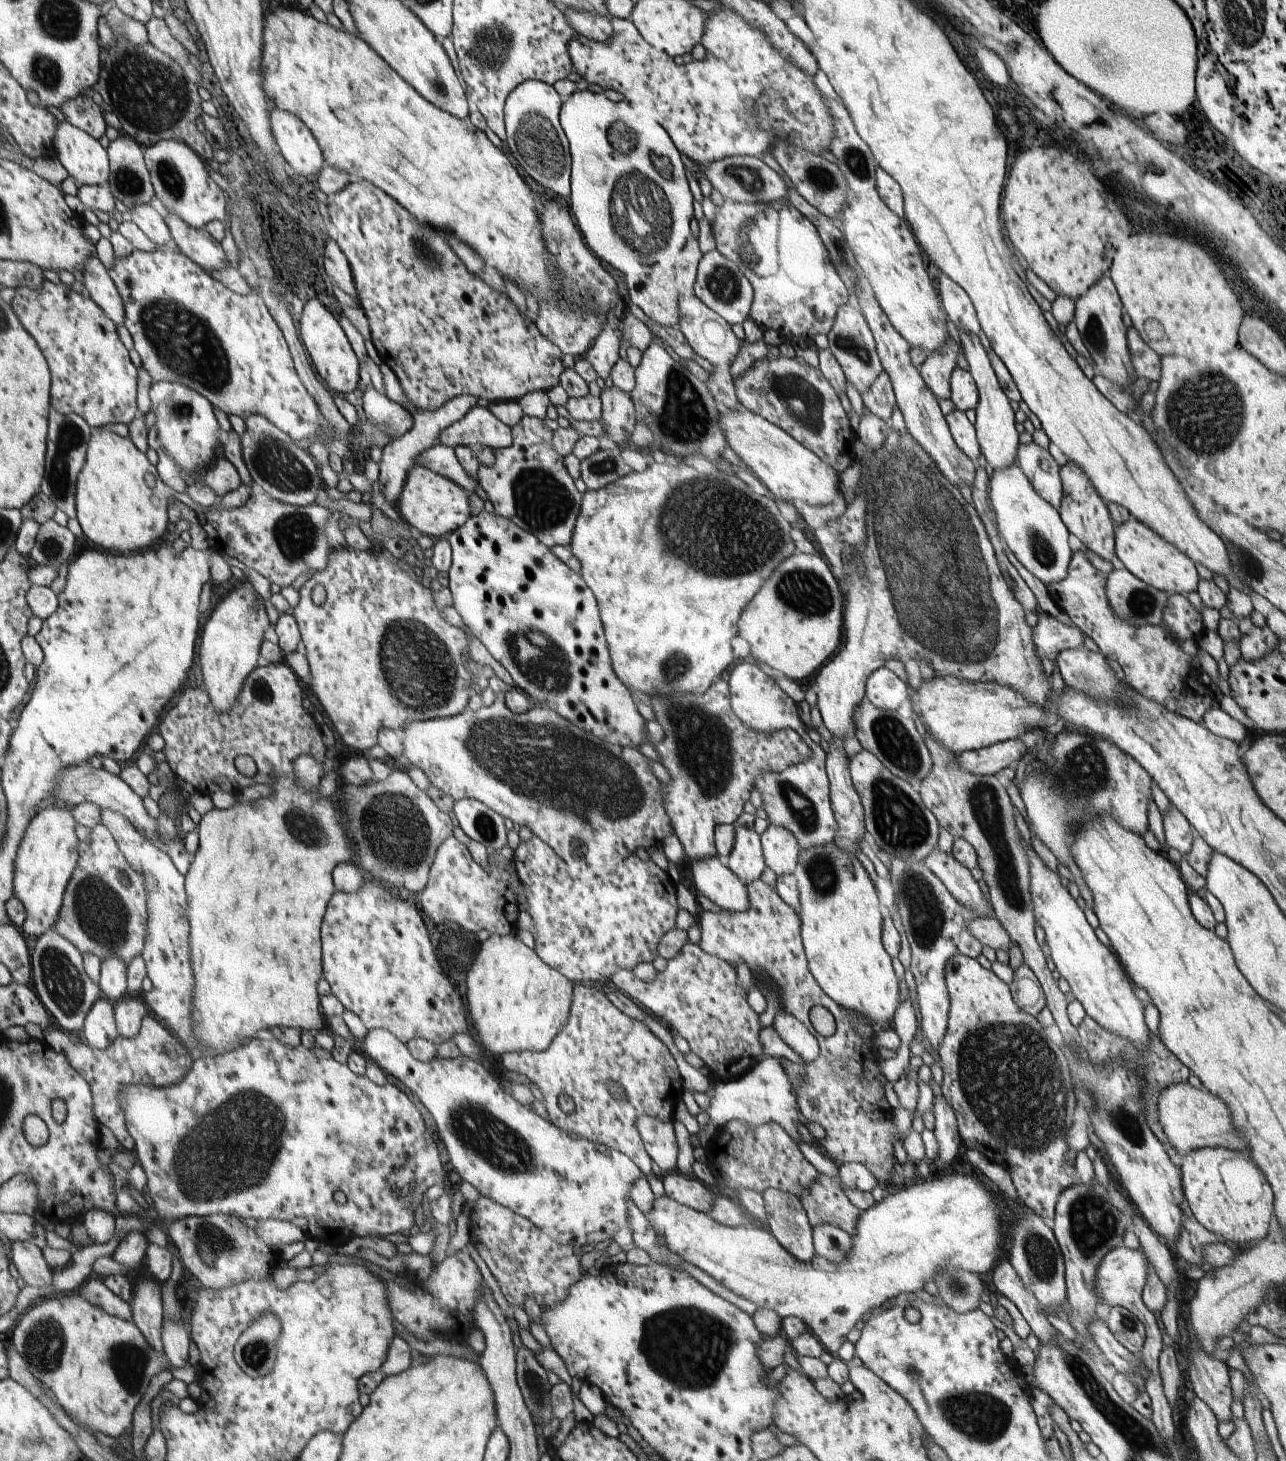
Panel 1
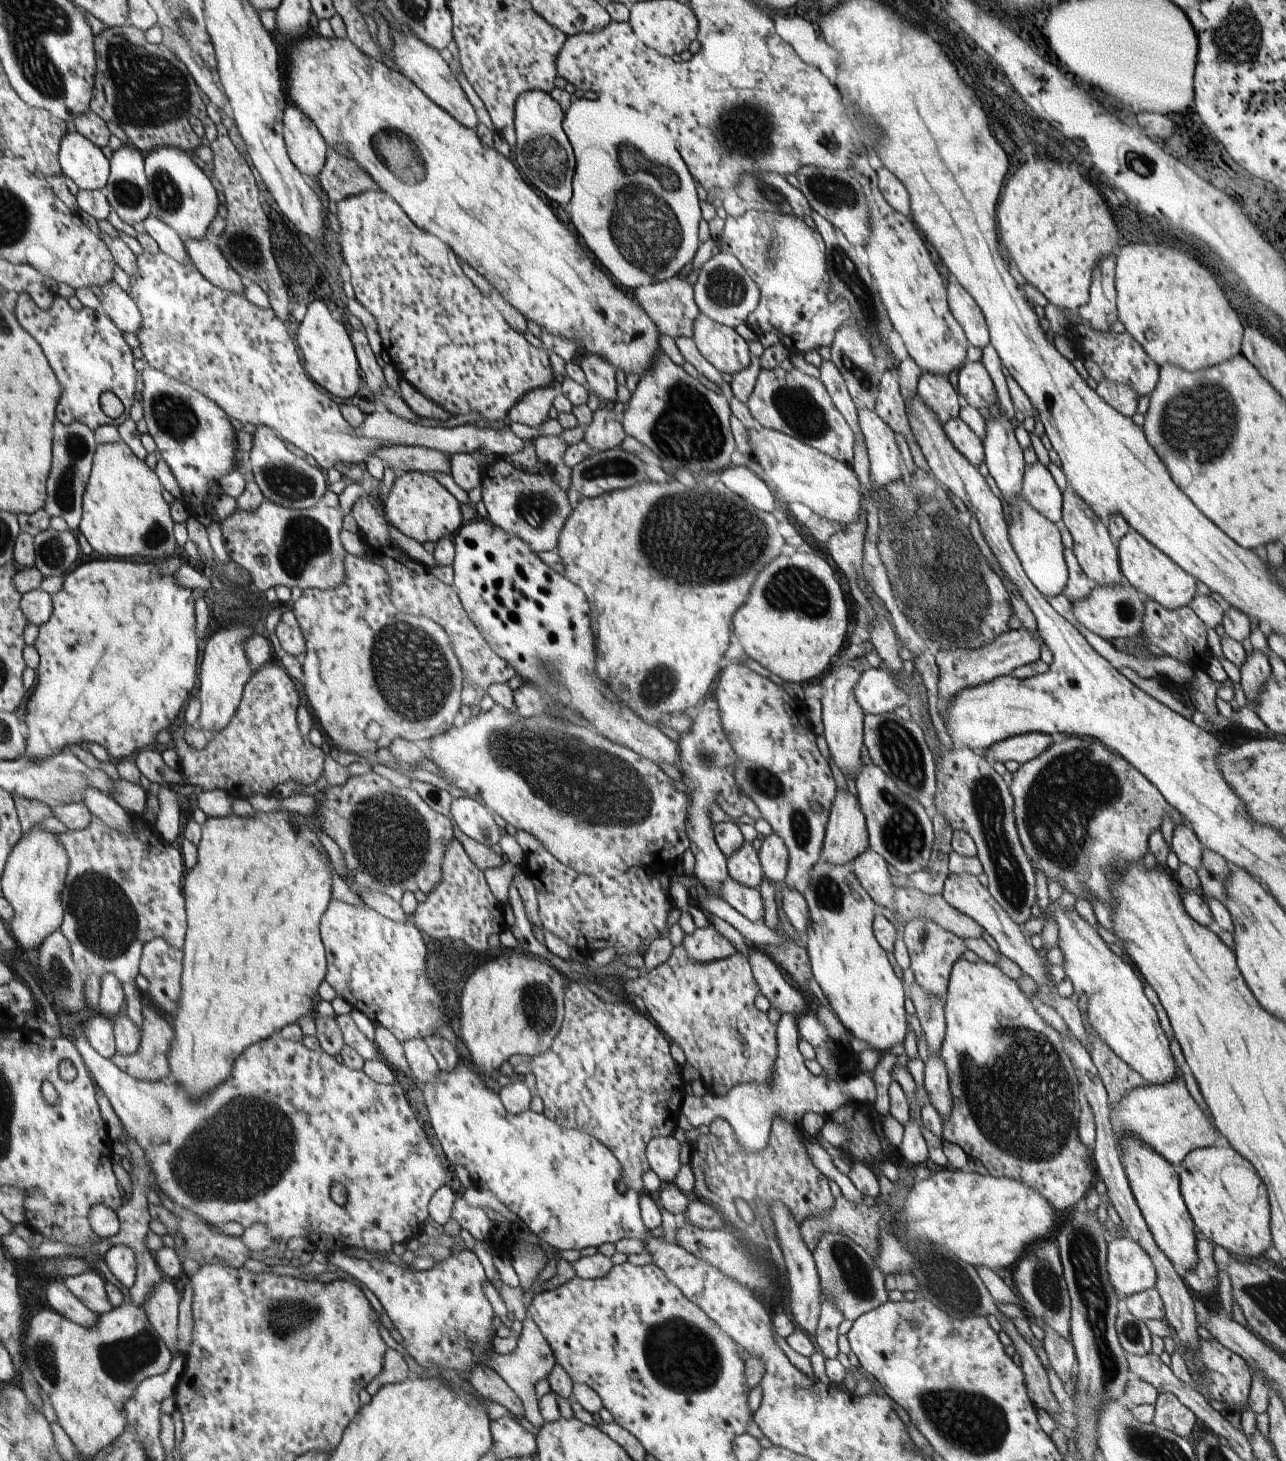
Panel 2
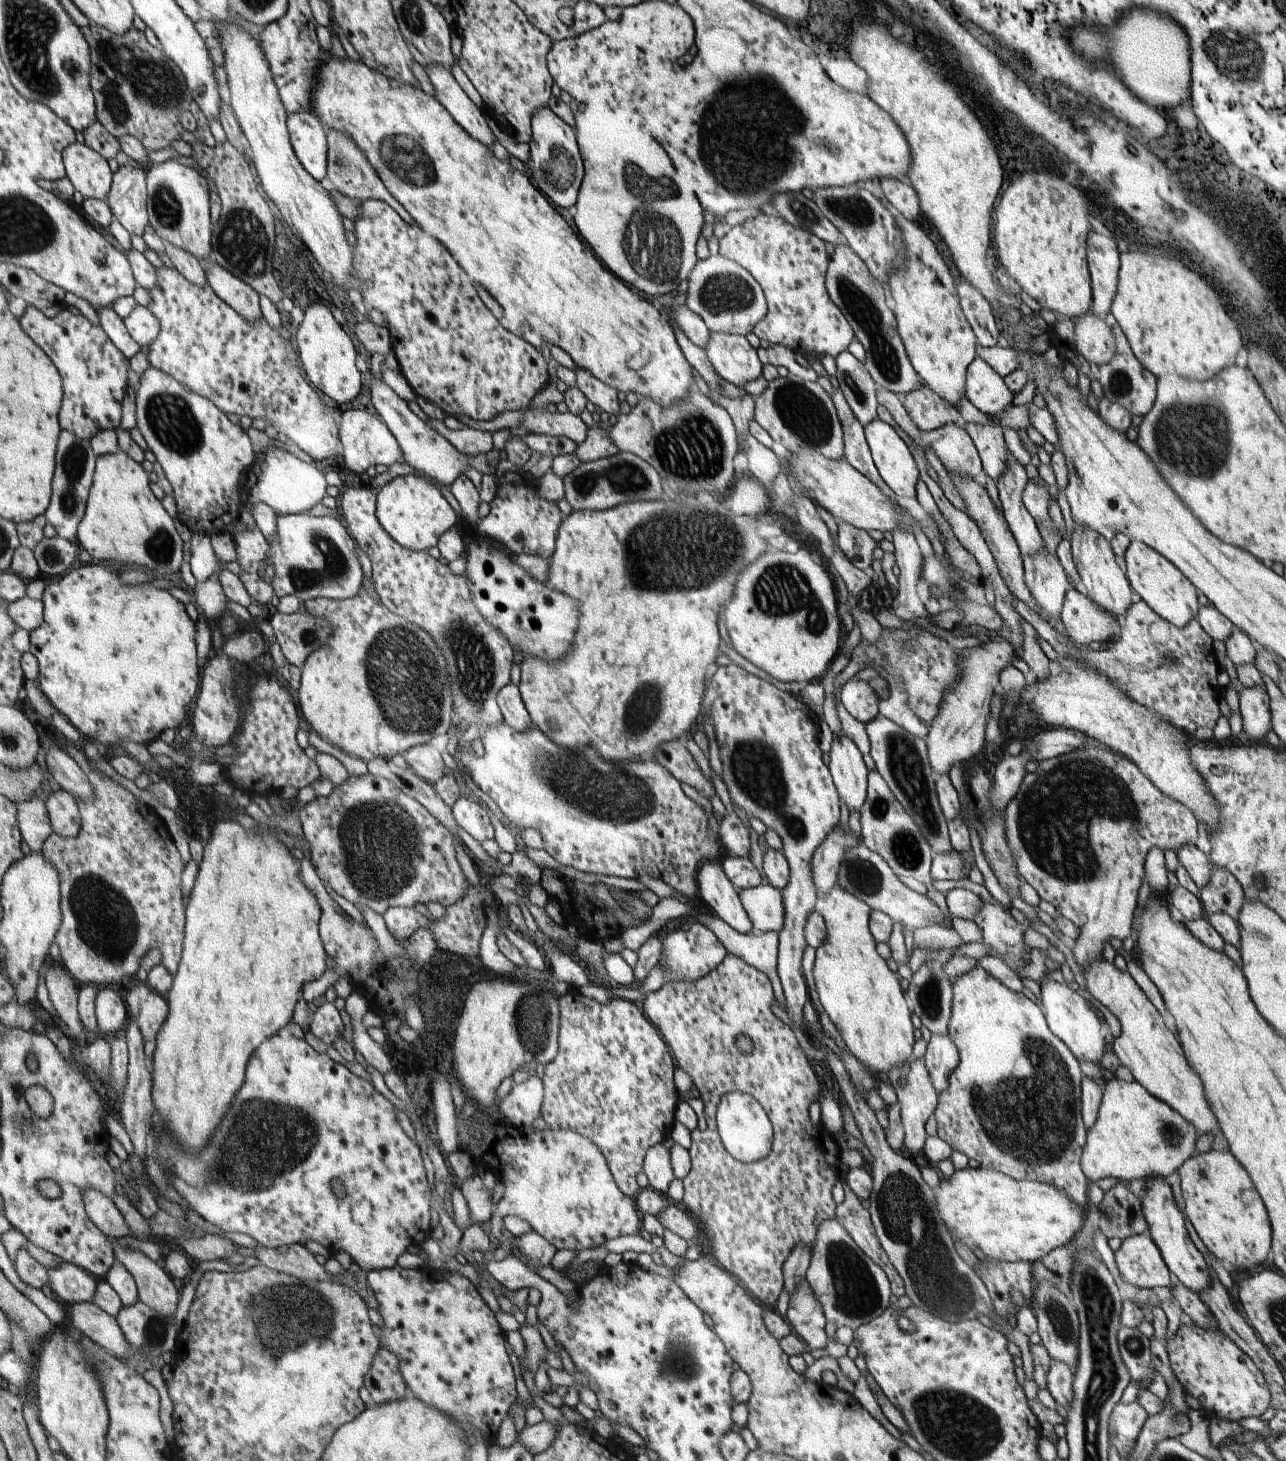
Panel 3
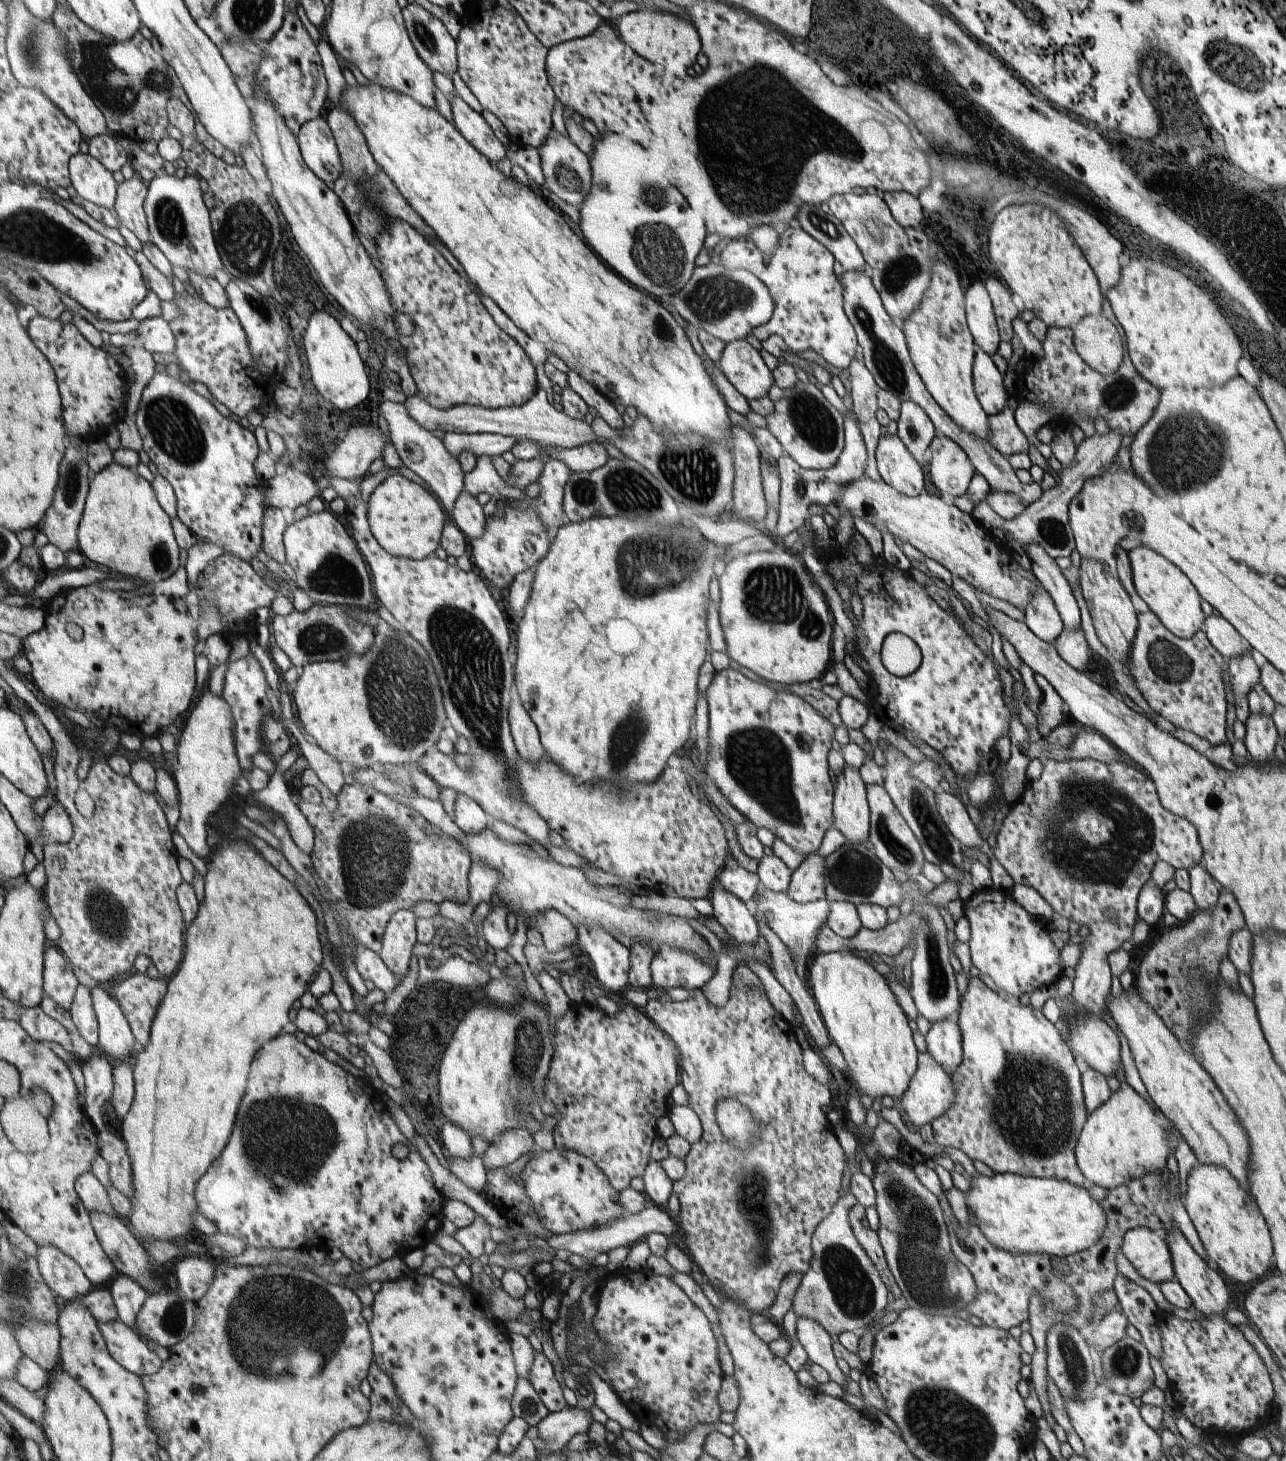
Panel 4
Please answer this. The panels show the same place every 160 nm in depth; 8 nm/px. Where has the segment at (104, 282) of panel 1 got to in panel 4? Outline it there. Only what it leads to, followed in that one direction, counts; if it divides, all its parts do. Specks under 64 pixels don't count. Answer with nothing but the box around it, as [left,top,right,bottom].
[139,317,175,354]

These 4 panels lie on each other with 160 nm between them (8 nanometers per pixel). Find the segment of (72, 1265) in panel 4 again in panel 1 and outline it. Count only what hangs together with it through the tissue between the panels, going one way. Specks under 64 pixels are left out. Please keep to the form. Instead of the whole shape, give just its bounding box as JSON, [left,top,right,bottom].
[76,1279,133,1322]

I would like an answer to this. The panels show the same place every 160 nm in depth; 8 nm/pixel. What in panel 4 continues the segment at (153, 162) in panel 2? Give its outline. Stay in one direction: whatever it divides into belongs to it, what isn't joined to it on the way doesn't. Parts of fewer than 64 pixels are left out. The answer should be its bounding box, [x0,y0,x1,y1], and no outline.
[142,168,223,278]

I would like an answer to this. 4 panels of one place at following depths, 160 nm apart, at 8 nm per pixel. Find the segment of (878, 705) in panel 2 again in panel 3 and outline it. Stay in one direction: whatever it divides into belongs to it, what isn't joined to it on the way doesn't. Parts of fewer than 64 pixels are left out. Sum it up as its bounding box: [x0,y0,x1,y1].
[838,679,881,724]

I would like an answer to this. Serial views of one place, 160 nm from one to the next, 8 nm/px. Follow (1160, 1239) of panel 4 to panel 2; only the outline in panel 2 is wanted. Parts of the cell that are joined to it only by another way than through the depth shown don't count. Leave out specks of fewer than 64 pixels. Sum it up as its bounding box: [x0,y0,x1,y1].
[1107,1236,1157,1302]

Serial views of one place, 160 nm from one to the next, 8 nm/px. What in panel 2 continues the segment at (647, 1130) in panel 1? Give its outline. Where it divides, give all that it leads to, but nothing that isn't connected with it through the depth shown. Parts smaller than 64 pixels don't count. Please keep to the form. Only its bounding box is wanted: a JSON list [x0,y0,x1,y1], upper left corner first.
[646,1135,682,1185]

